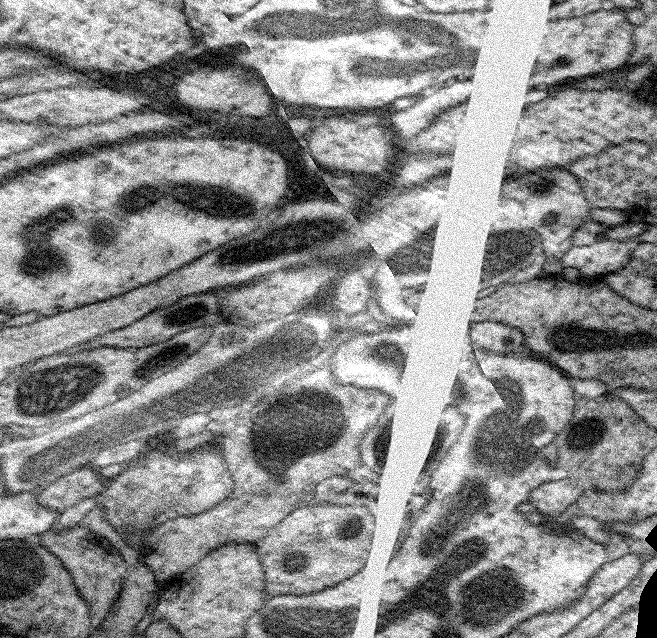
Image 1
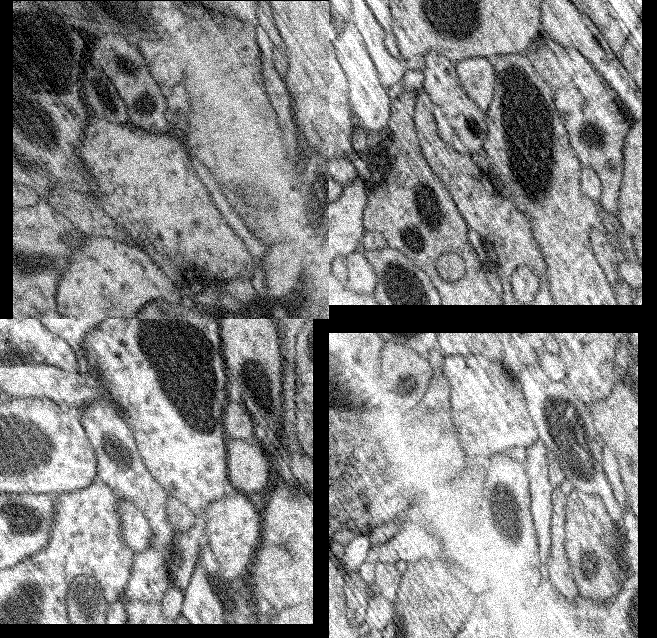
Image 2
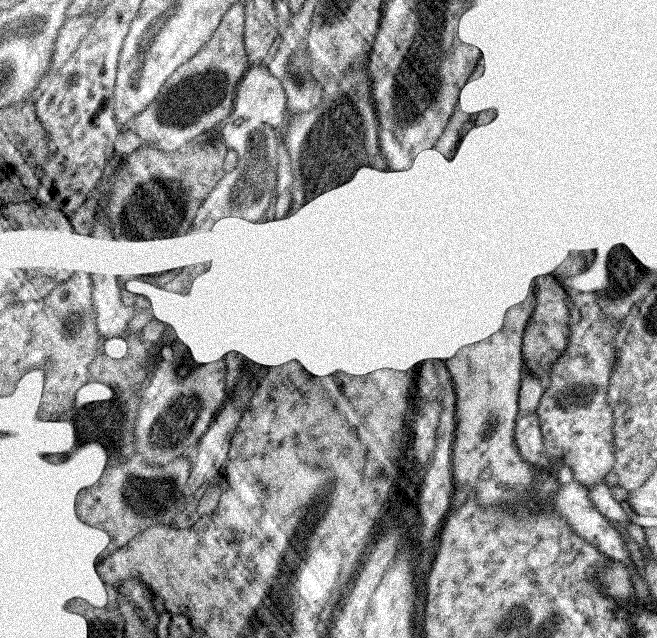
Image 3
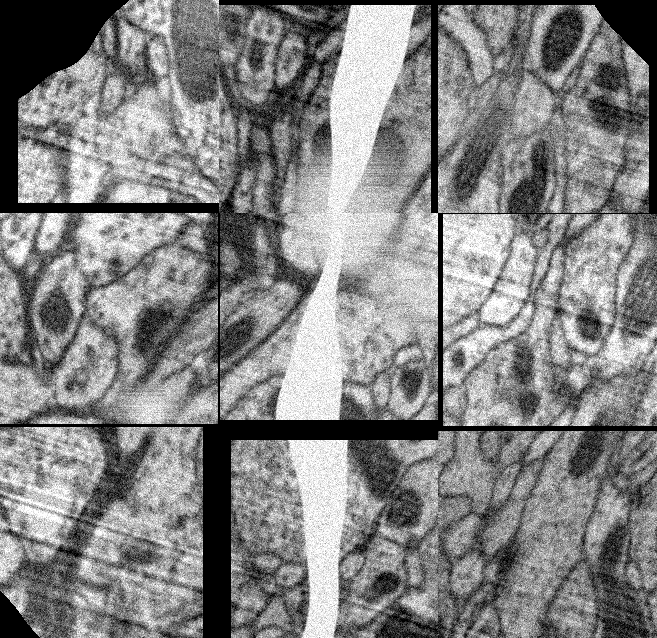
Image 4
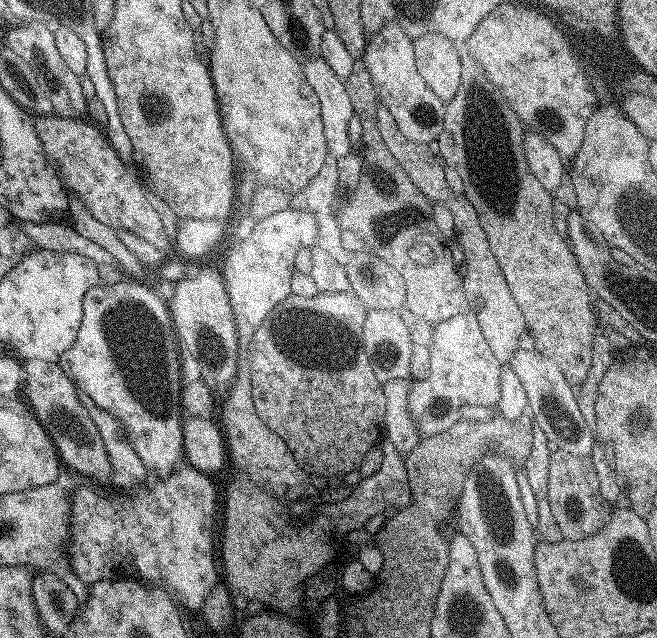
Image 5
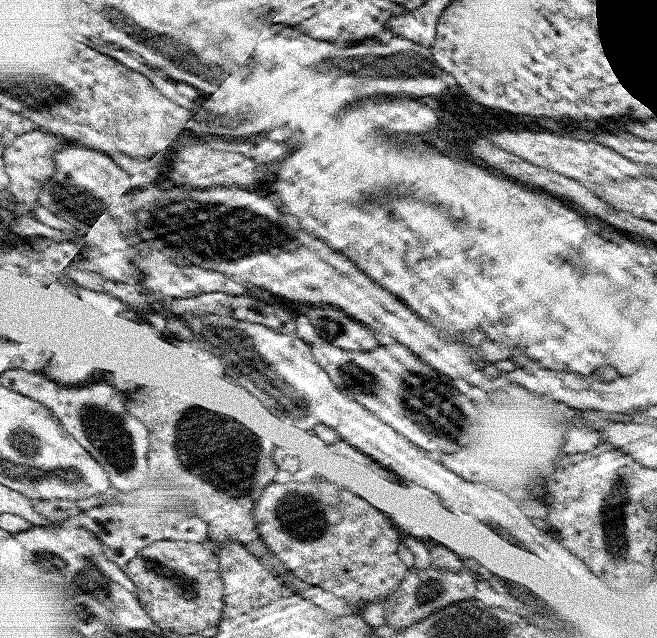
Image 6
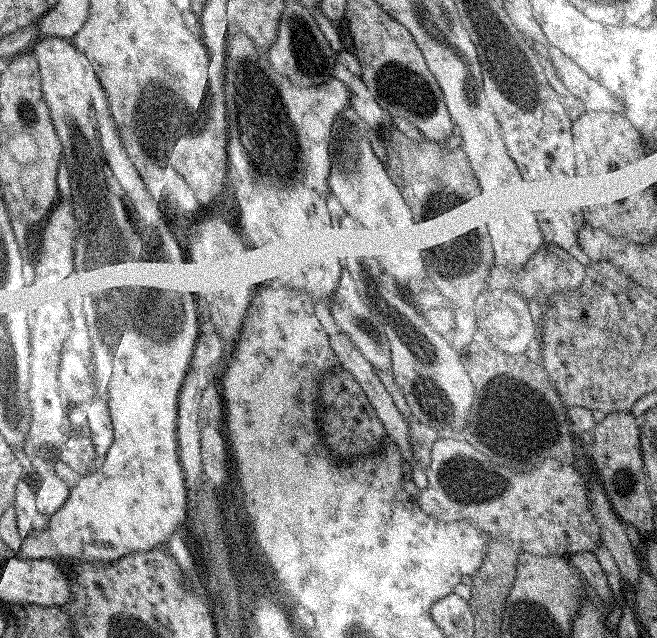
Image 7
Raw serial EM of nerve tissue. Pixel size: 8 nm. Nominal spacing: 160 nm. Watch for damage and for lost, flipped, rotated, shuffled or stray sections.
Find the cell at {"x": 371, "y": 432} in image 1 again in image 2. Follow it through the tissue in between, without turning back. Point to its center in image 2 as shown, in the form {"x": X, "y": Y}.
{"x": 460, "y": 122}

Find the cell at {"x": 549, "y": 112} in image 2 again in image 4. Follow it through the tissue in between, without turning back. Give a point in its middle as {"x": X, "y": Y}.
{"x": 547, "y": 546}

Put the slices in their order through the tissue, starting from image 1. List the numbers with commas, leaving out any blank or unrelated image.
1, 6, 3, 7, 4, 5, 2

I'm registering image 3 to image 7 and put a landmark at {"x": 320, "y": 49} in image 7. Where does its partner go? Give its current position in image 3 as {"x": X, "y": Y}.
{"x": 280, "y": 55}

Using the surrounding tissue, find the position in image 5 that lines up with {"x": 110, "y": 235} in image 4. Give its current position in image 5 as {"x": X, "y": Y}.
{"x": 40, "y": 314}

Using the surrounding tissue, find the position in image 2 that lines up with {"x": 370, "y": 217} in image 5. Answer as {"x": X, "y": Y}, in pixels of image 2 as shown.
{"x": 402, "y": 220}

